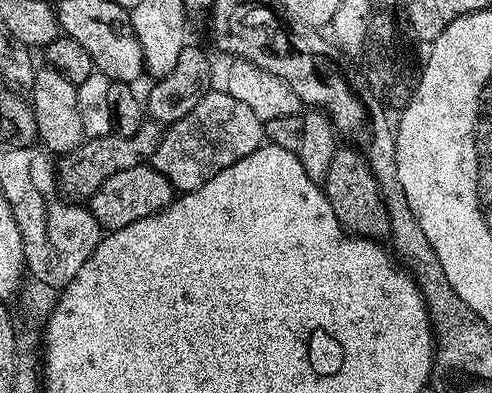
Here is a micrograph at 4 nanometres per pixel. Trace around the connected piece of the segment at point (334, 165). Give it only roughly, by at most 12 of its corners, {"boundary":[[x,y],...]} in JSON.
{"boundary":[[339,148],[321,183],[343,229],[390,235],[371,165]]}

